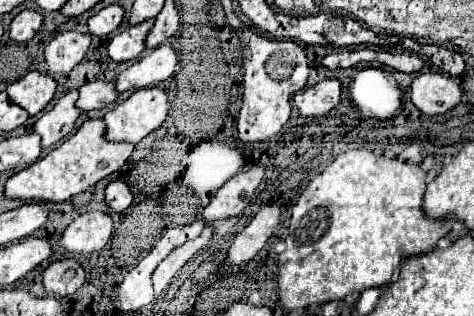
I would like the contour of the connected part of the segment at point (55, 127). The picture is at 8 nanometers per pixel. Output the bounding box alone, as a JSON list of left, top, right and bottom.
[35,90,83,148]

